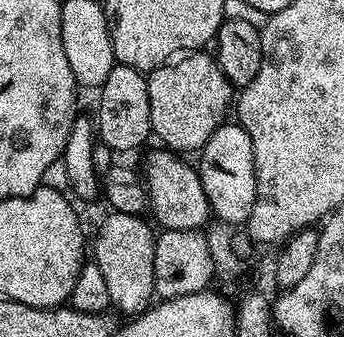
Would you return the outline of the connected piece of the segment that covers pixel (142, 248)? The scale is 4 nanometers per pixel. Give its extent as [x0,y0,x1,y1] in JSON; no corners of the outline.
[92,210,156,317]

